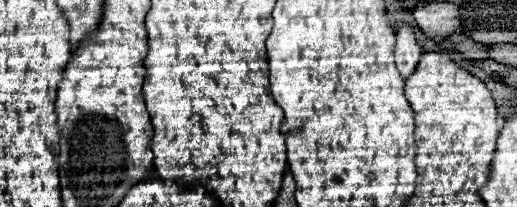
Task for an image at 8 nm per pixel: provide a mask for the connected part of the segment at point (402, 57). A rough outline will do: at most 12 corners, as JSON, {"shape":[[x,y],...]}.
{"shape":[[398,22],[396,66],[408,78],[422,54],[414,26]]}

